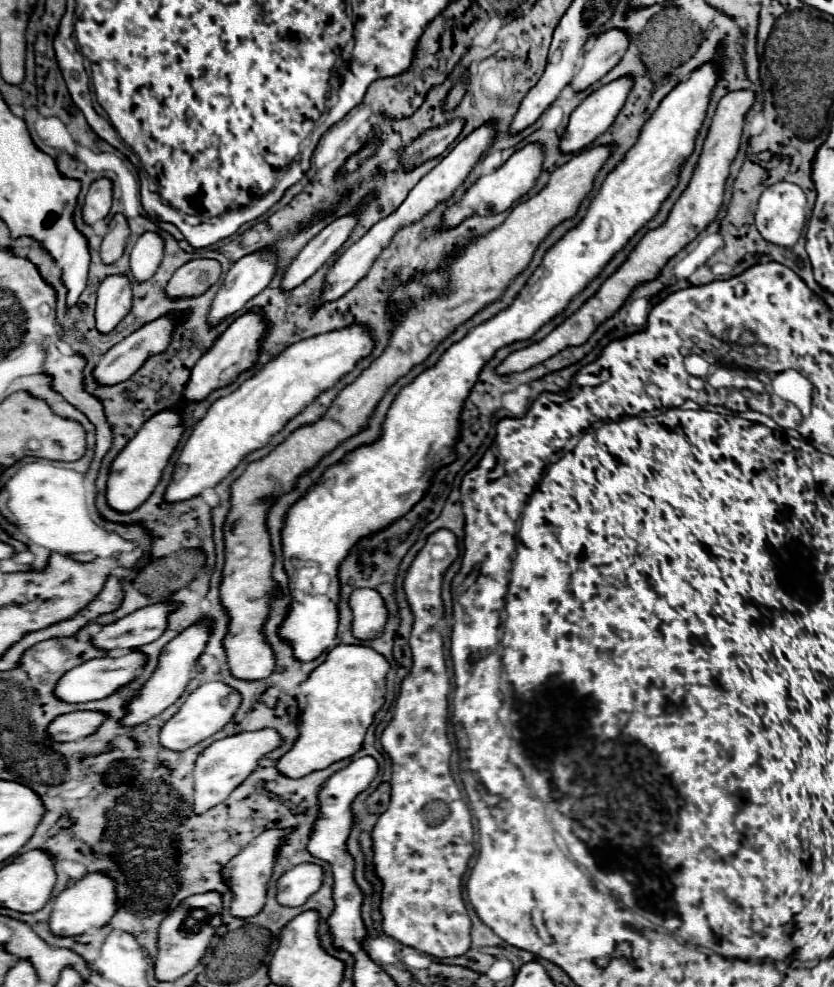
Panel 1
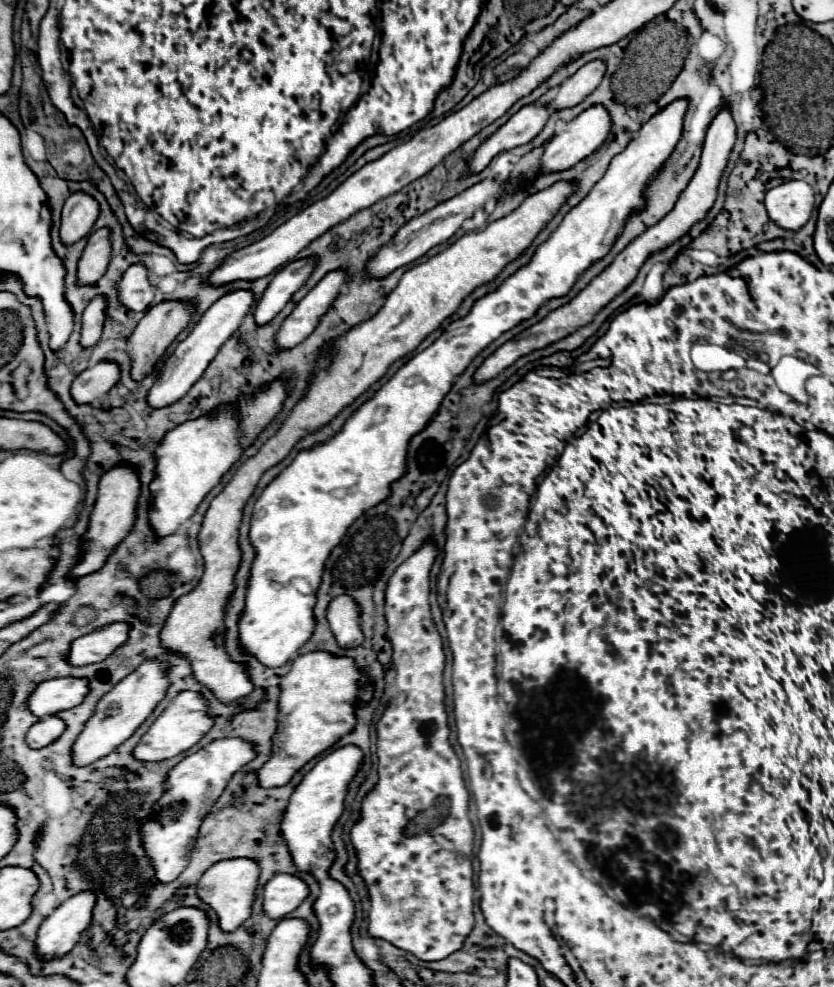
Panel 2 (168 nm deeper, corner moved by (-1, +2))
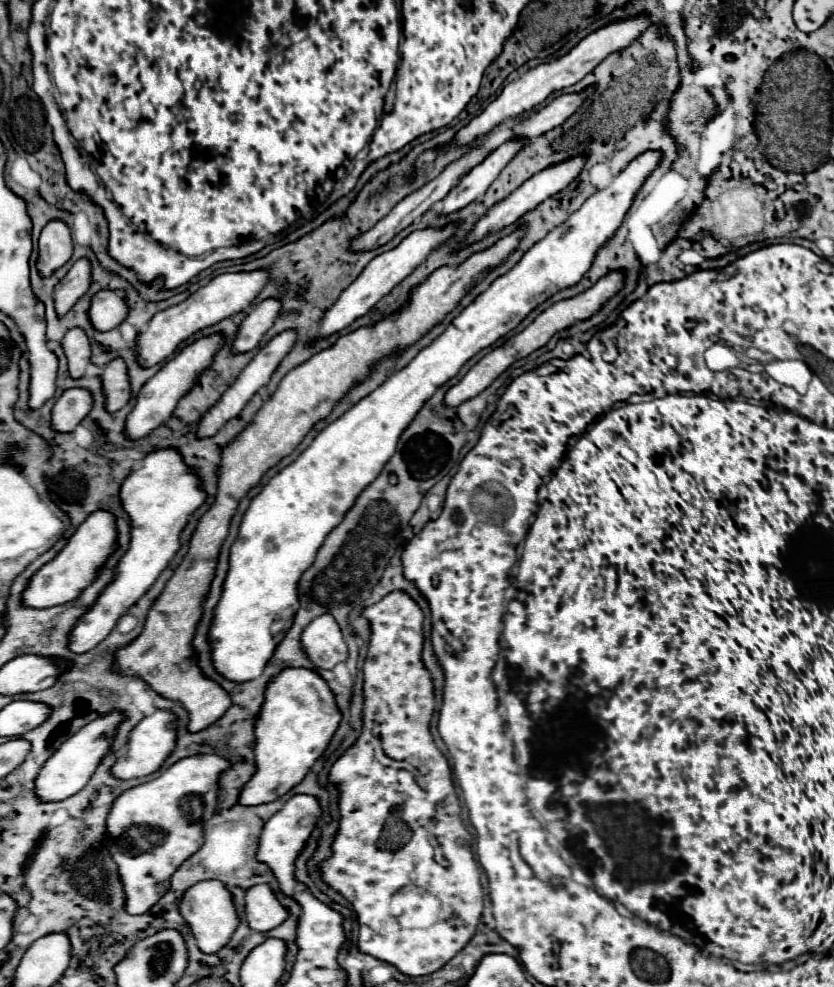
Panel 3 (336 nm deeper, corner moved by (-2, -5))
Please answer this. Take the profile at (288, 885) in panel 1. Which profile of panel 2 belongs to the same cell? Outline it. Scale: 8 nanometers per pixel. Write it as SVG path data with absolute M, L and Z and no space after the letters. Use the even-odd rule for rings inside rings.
M276 873L264 885L264 913L268 917L280 919L292 913L310 893L304 879L290 873Z

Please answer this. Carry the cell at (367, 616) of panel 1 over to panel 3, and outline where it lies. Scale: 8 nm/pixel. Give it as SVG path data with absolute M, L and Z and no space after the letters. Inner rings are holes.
M331 616L315 618L301 632L301 650L317 668L323 670L333 670L333 666L347 660L347 644Z

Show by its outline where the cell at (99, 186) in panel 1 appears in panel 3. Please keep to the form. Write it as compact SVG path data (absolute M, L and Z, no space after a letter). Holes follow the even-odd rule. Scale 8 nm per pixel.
M51 220L39 236L39 256L37 256L37 272L41 278L51 276L55 270L59 270L73 254L73 242L71 242L71 230L59 222Z

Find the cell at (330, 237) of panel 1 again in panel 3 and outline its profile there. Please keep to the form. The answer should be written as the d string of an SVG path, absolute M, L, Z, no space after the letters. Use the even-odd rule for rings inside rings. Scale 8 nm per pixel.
M269 298L269 300L263 300L261 304L257 304L255 310L251 310L243 318L243 322L237 330L237 336L231 344L231 352L241 354L241 352L253 350L261 342L263 334L273 326L279 312L281 312L281 302L279 300Z

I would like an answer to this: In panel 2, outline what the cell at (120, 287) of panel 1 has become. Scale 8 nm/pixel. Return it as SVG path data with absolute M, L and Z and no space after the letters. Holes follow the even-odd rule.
M106 295L94 297L94 301L90 301L90 305L86 307L86 311L82 315L82 339L80 339L82 347L92 347L100 341L102 327L108 317L106 309L108 309Z

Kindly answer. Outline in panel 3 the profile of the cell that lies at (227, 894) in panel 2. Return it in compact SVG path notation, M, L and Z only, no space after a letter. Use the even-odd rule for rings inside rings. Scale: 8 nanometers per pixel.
M203 880L203 882L191 886L181 898L179 912L181 912L183 920L189 924L199 950L205 954L219 952L229 942L231 934L235 932L235 928L239 924L239 918L235 914L233 902L231 902L231 894L217 880Z

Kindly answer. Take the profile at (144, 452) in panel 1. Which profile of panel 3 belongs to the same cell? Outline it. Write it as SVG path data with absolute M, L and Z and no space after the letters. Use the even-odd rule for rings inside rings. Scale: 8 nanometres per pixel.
M93 512L69 538L65 548L45 566L41 566L21 592L23 606L27 608L51 608L59 604L67 604L79 596L87 584L97 576L99 564L107 560L107 552L115 548L115 520L109 512Z

